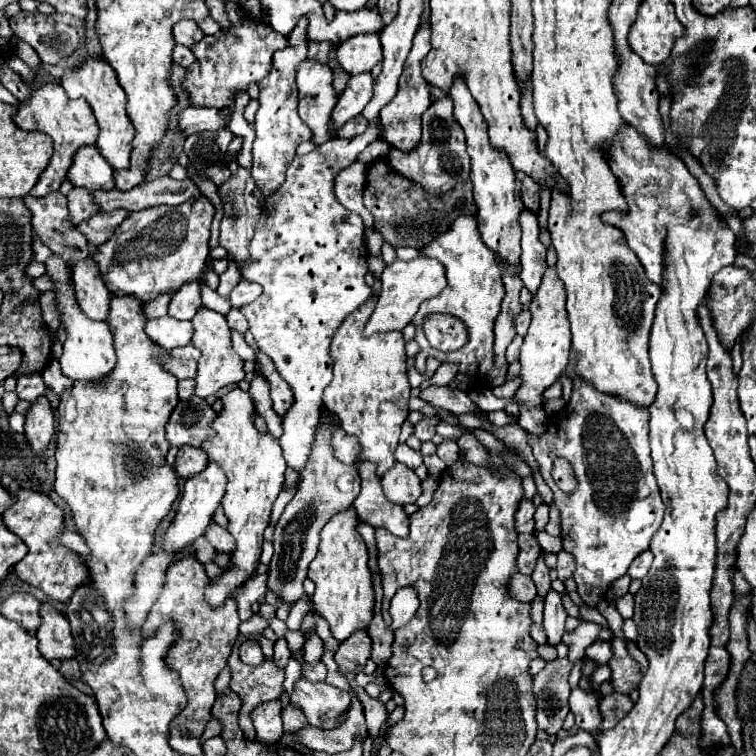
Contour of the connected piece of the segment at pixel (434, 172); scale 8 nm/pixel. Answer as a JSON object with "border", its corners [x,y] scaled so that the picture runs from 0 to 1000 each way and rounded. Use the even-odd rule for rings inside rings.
{"border":[[[597,128],[575,131],[560,149],[560,181],[544,202],[528,202],[517,197],[515,218],[541,239],[554,242],[565,255],[591,255],[599,245],[620,237],[620,208],[615,197],[615,176],[599,155]]]}

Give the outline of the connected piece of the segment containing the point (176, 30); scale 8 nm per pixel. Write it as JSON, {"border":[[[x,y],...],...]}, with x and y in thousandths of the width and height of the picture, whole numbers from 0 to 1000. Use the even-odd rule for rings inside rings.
{"border":[[[239,25],[229,33],[229,49],[231,49],[231,57],[250,62],[250,60],[258,60],[258,54],[269,52],[269,41],[261,36],[255,25]]]}

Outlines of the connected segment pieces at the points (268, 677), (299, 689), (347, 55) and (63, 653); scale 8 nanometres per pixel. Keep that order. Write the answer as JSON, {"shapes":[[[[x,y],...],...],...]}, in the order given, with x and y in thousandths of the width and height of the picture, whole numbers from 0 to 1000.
{"shapes":[[[[316,843],[316,845],[313,845],[313,851],[311,851],[311,856],[308,856],[308,864],[306,864],[303,874],[300,874],[300,880],[306,882],[306,893],[308,893],[303,909],[306,909],[306,911],[316,919],[316,925],[319,925],[319,938],[316,938],[316,959],[319,959],[319,964],[321,964],[321,970],[324,970],[327,978],[337,978],[337,962],[335,962],[335,956],[332,956],[329,943],[332,943],[340,933],[345,933],[345,930],[351,930],[351,927],[358,927],[358,925],[366,925],[366,922],[372,919],[377,893],[374,893],[374,885],[369,885],[369,882],[361,877],[361,848],[353,848],[353,845],[345,845],[345,858],[348,858],[351,874],[348,874],[345,880],[340,880],[340,882],[321,880],[321,874],[316,872],[316,853],[319,853],[324,845],[327,845],[327,843]]],[[[398,896],[388,906],[385,930],[403,943],[411,959],[438,964],[446,959],[448,943],[454,943],[454,938],[464,930],[464,917],[433,903],[411,903]]],[[[470,46],[446,62],[446,75],[451,89],[462,99],[485,97],[496,83],[507,78],[501,46]]],[[[65,798],[54,800],[54,829],[49,832],[52,861],[62,874],[97,872],[102,866],[91,821]]]]}

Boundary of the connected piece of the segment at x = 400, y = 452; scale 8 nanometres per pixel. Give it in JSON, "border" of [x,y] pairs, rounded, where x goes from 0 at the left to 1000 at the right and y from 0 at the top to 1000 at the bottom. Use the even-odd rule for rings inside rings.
{"border":[[[530,586],[522,597],[522,607],[533,615],[538,615],[541,620],[552,620],[557,612],[560,612],[560,604],[557,604],[557,597],[546,597],[541,594],[536,586]]]}

